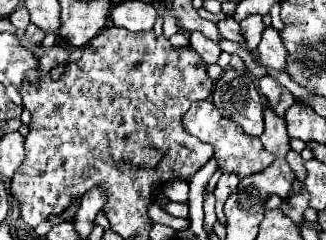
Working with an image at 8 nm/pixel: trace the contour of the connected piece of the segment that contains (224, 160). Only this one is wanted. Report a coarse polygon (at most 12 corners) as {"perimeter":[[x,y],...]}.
{"perimeter":[[211,99],[183,115],[183,127],[213,145],[221,173],[263,171],[273,155]]}

